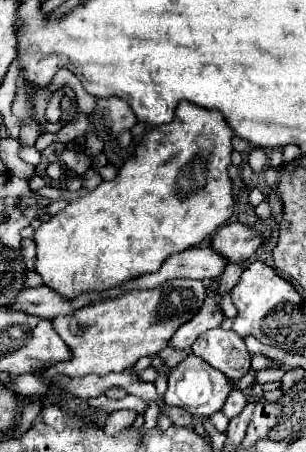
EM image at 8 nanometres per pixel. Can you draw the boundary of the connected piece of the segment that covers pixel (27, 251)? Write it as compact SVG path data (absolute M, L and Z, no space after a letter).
M33 239L21 241L21 255L23 255L27 269L33 269L33 265L35 265L35 243L33 243Z

